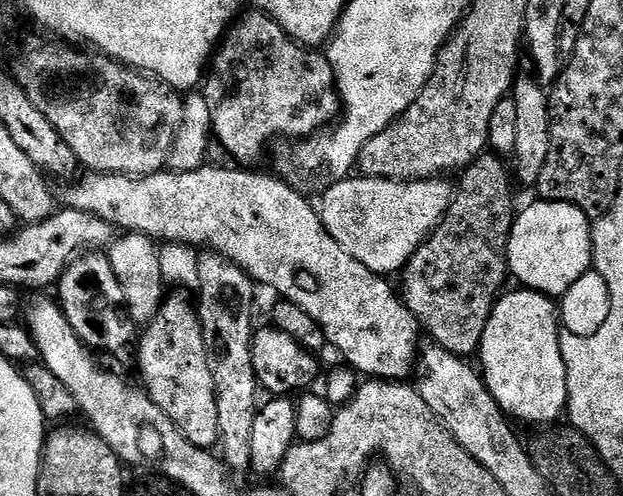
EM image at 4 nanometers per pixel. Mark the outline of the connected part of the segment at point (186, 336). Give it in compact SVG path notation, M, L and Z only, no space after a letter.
M167 295L162 307L145 325L136 344L136 361L142 371L141 383L164 415L181 430L186 441L198 448L213 449L218 444L216 390L212 370L206 365L202 327L195 305L182 296Z

